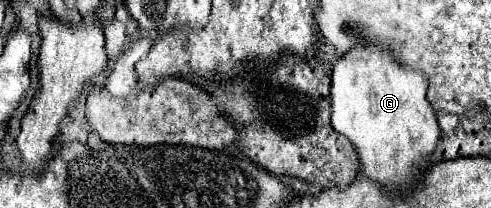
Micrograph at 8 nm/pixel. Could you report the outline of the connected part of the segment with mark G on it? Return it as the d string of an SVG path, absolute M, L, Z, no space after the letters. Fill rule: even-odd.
M374 44L352 48L332 68L332 128L354 144L362 172L392 192L404 190L420 176L440 138L426 90L428 80L420 70L404 68L392 52Z

